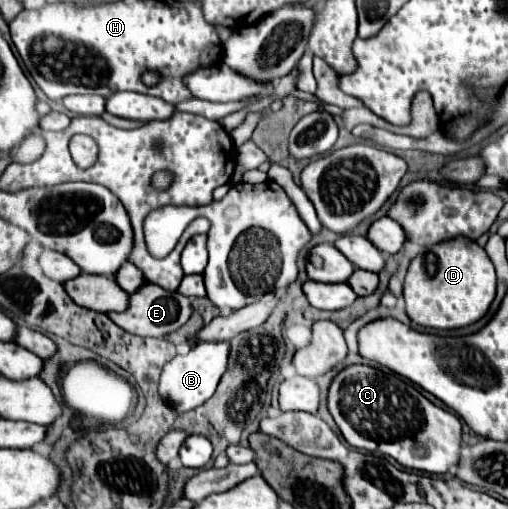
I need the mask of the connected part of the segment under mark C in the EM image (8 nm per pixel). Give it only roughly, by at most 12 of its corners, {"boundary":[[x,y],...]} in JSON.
{"boundary":[[345,366],[327,408],[353,448],[443,474],[461,422],[395,372]]}

